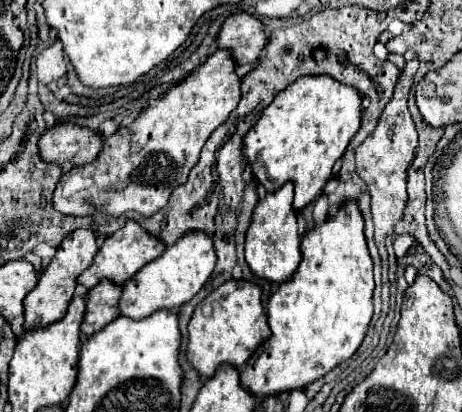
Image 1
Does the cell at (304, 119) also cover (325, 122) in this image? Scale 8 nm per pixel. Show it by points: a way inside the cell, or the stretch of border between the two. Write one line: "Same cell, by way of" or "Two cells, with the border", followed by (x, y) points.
Same cell, by way of (314, 112)

